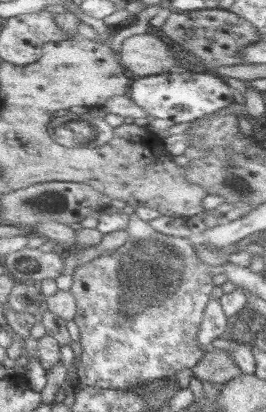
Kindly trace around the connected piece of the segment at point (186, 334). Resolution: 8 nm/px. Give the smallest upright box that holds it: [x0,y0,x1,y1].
[68,214,213,390]

